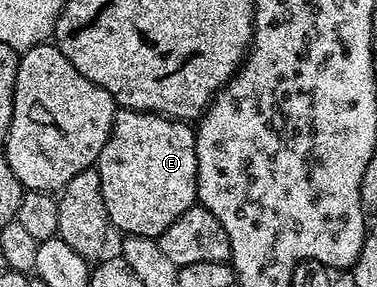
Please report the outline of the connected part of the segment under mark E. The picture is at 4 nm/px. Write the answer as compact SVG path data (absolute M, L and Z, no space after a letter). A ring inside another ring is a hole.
M121 108L100 152L98 168L111 228L121 229L121 234L159 238L182 211L197 204L196 131L189 122Z

